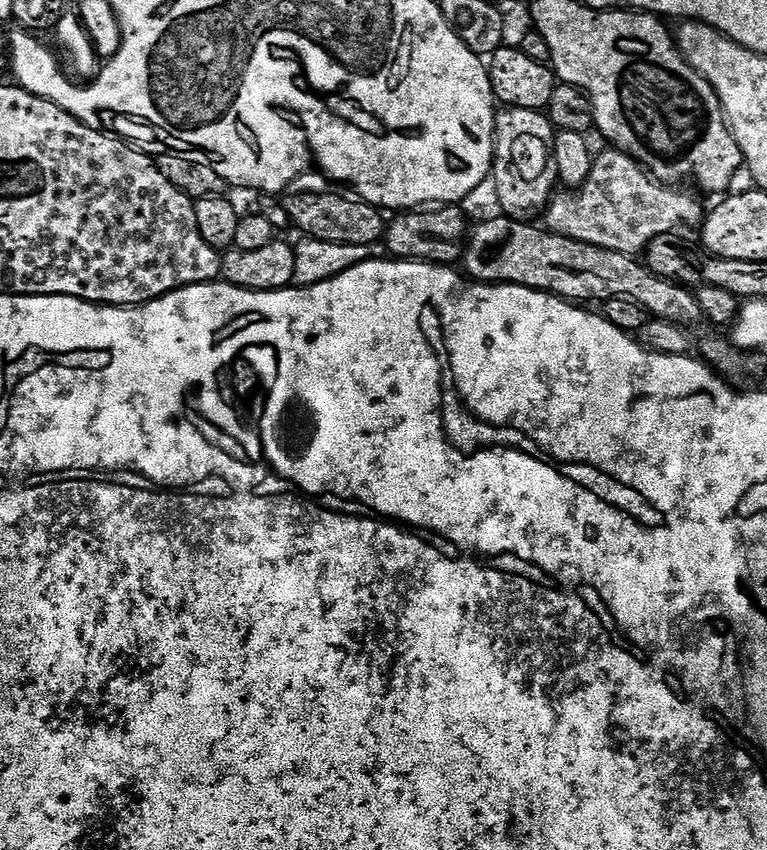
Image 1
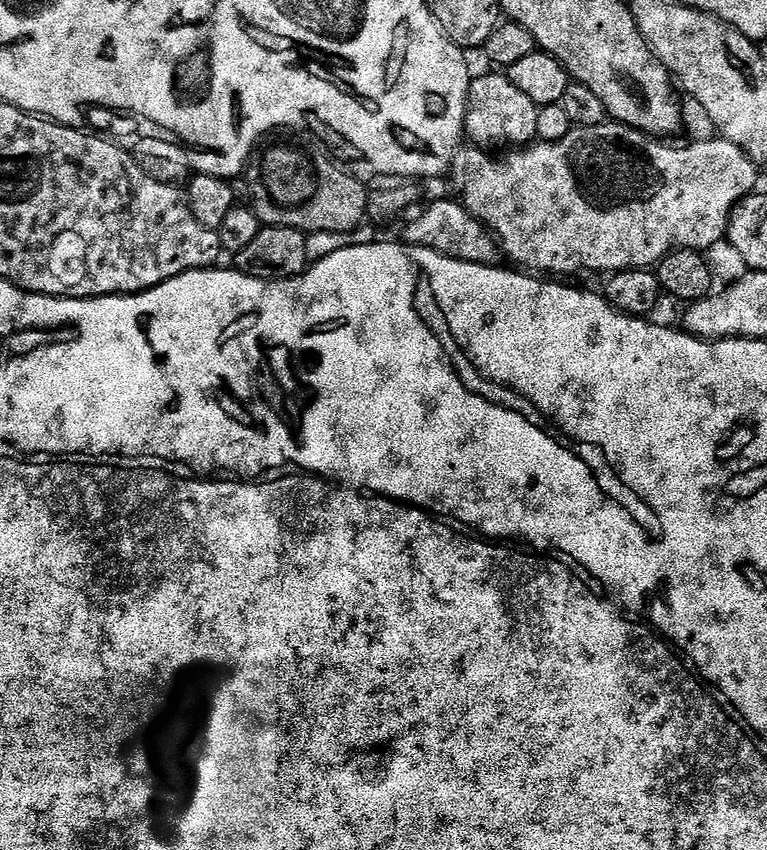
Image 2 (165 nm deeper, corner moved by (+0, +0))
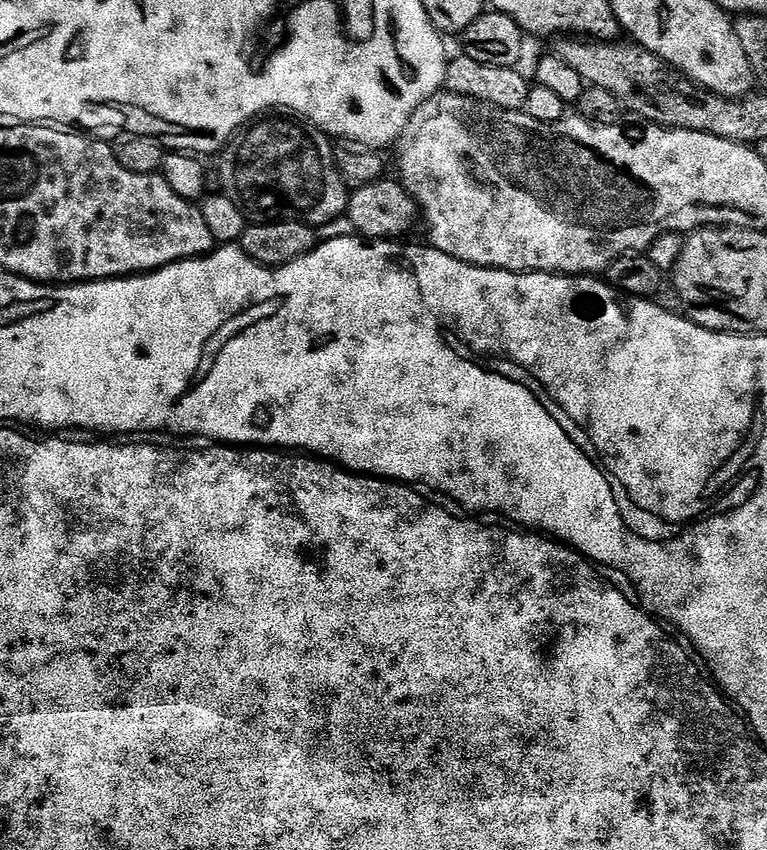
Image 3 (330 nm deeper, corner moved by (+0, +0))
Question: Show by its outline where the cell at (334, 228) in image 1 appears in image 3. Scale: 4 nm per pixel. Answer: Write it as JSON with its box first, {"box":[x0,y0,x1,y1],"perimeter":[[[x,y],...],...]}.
{"box":[218,114,350,226],"perimeter":[[[284,114],[253,119],[243,131],[228,141],[218,159],[223,187],[234,194],[245,213],[252,215],[253,212],[256,215],[253,217],[278,220],[283,214],[293,220],[303,220],[305,224],[319,226],[347,213],[350,188],[336,165],[333,141],[328,133],[320,131],[314,124],[289,118]]]}

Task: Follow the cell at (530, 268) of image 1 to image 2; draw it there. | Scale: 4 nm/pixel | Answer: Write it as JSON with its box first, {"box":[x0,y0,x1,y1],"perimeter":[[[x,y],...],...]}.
{"box":[403,199,502,266],"perimeter":[[[459,199],[436,200],[433,204],[426,205],[421,212],[418,211],[413,211],[403,221],[403,243],[413,244],[416,248],[429,248],[443,256],[465,260],[471,264],[496,266],[501,263],[502,253],[496,237],[488,231],[488,227],[482,221],[465,210]]]}

